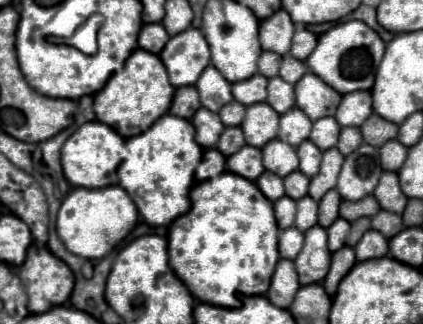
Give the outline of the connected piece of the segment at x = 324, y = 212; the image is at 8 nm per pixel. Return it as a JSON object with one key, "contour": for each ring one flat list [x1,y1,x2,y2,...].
{"contour":[[336,190,326,192,326,196,320,200,320,208,318,208,318,226,328,228,336,218,338,218,338,208,340,208,342,198,338,196]]}

